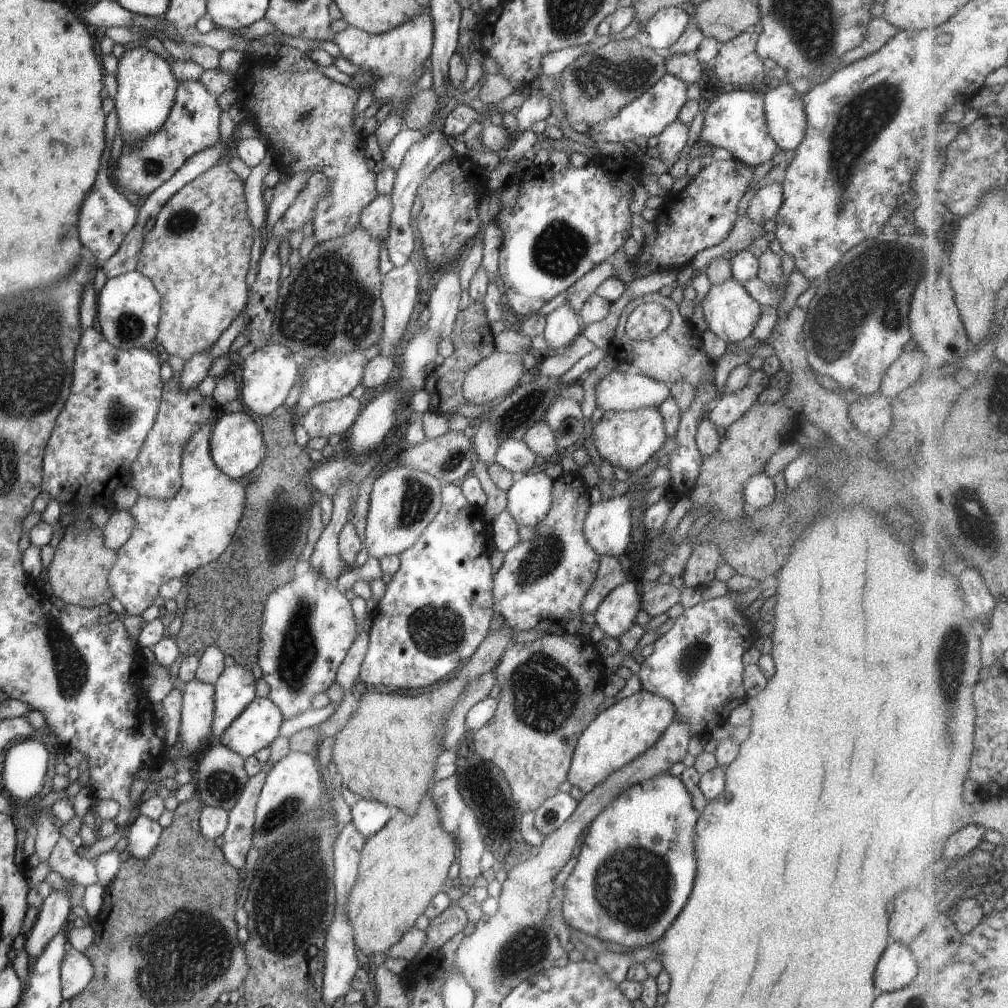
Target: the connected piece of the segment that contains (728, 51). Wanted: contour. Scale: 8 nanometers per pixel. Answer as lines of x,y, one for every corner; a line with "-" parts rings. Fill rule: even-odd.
745,30
722,43
710,62
715,78
723,84
745,86
765,78
762,58
755,52
758,34

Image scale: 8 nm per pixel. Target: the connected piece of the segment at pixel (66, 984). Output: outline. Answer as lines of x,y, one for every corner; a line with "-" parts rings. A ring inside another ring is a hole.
67,947
60,968
60,993
63,1000
73,998
91,982
93,966
82,952

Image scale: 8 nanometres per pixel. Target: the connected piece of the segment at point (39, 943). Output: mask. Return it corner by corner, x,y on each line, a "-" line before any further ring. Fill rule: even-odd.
67,879
65,882
69,884
65,890
52,888
38,908
36,918
25,935
24,949
28,958
35,960
61,926
71,919
72,889
76,882

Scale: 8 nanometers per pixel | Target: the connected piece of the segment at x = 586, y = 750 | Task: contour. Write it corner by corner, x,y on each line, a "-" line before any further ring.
641,689
598,712
577,738
577,746
567,771
570,786
577,786
583,795
587,794
609,774
651,748
673,722
673,717
673,705
669,700

